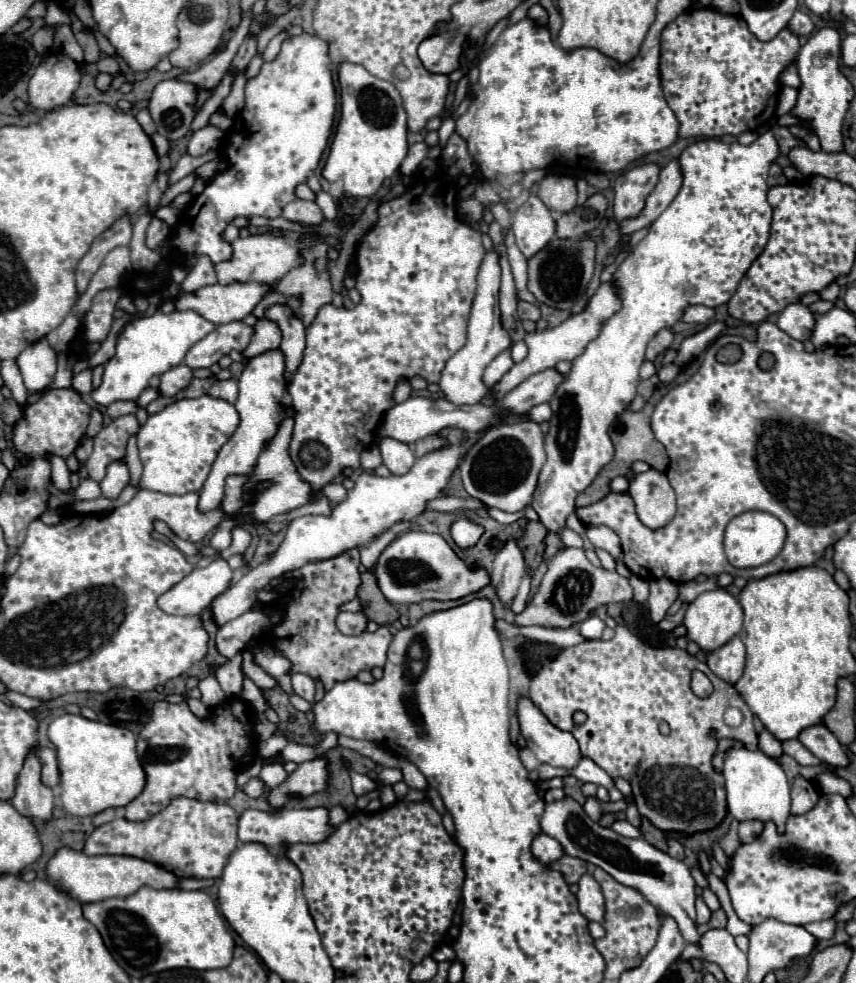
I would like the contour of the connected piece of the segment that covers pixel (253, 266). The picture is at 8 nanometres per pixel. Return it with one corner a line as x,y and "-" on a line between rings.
265,233
265,235
249,235
249,237
239,237
233,241
233,259
223,261
215,265
215,273
221,285
229,283
247,283
247,281
261,281
261,283
277,283
281,277
285,277
291,269
301,267
305,259
301,257
297,245
291,245
285,241
281,235

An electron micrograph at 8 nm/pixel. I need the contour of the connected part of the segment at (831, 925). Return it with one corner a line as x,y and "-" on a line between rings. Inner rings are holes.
835,919
817,921
817,923
809,923
809,925
805,925
805,929
807,929
809,933
813,933
817,939
831,939
831,937
835,935
837,921
835,921

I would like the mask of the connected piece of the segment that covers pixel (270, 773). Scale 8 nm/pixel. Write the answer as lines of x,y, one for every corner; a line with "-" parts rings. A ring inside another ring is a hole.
269,763
269,765
265,765
265,767
261,769
259,779
271,789
271,787
277,787
279,783
283,783
283,781
287,779
287,773
285,773
283,765
279,765
279,763

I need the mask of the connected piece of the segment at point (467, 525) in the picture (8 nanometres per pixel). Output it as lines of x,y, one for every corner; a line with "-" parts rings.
459,517
451,523
449,527
449,533
451,533
451,539
457,547
461,549
469,549
473,545
477,545
477,541
481,539
481,535
485,533
483,525
471,521
469,517

